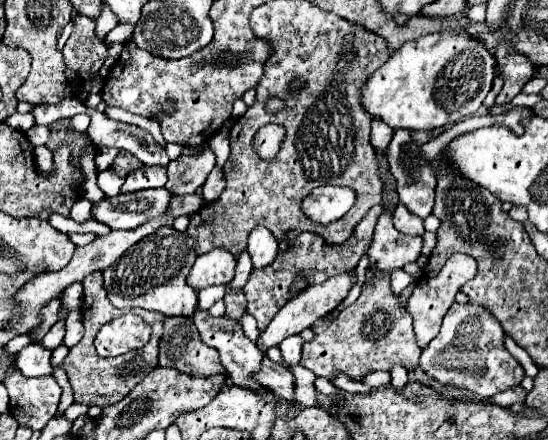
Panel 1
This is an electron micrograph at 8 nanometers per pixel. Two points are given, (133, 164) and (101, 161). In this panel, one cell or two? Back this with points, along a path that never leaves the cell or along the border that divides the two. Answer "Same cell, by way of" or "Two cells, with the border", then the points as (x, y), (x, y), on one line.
Two cells, with the border (110, 169), (116, 157), (118, 157), (120, 150)

